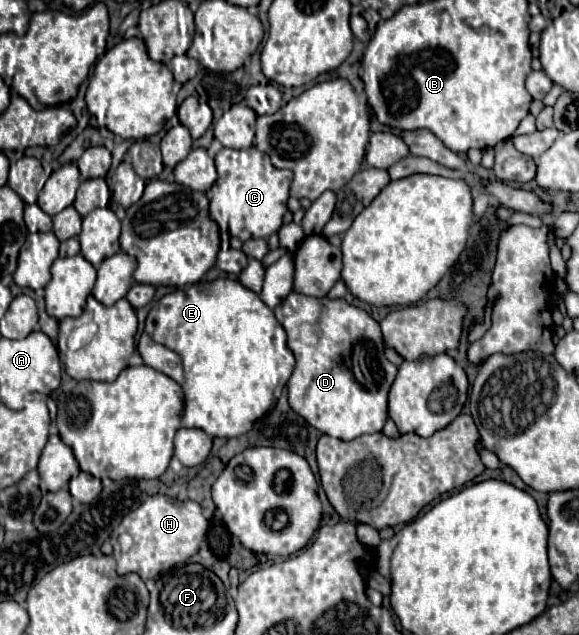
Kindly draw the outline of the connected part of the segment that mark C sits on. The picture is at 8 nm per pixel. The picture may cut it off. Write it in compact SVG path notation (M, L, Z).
M256 146L248 150L222 148L216 154L218 180L212 186L210 196L210 216L216 220L221 231L240 238L242 242L250 238L270 238L280 226L282 216L288 212L288 188L292 182L290 170L278 170L272 166L268 154L260 152Z

